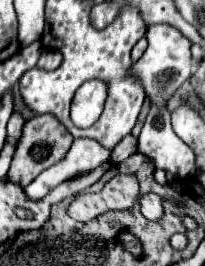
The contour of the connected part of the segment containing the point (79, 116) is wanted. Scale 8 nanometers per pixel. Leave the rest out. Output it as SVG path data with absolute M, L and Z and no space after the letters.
M90 80L82 84L72 100L72 122L78 128L90 128L100 118L102 104L106 102L108 84L102 80Z

